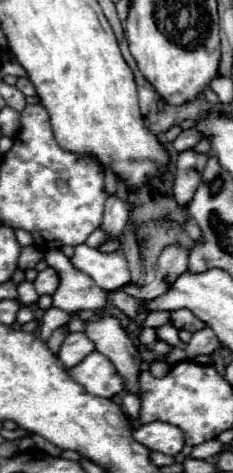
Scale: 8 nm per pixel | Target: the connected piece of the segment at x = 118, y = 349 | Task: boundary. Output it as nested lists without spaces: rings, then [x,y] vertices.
[[[102,314],[100,318],[86,322],[84,334],[96,344],[96,350],[108,356],[116,366],[126,382],[126,390],[138,394],[138,374],[142,358],[138,346],[130,340],[120,320],[110,314]]]

